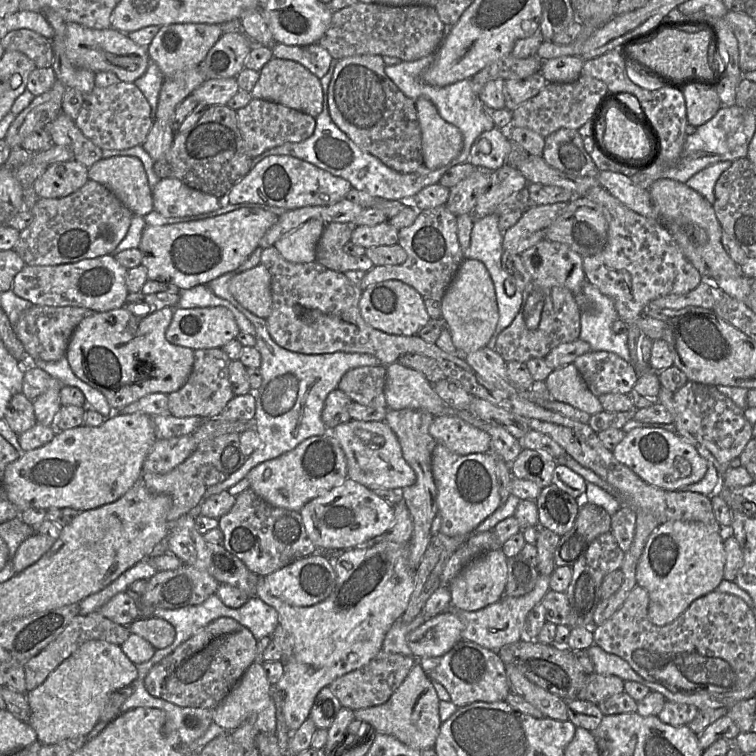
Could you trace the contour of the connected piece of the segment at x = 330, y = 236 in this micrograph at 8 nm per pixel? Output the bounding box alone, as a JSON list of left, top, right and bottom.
[316,223,375,273]

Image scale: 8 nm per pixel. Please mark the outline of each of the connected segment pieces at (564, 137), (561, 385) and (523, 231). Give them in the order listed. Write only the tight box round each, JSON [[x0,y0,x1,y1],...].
[[543,128,596,176],[544,364,603,416],[502,202,569,255]]

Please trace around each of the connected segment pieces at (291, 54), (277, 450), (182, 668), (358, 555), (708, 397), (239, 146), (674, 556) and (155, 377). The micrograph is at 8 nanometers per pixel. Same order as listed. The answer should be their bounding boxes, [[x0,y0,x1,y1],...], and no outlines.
[[272,43,333,79],[204,246,381,499],[144,617,257,710],[255,540,416,732],[657,381,753,484],[153,105,253,199],[636,521,724,626],[66,307,194,410]]

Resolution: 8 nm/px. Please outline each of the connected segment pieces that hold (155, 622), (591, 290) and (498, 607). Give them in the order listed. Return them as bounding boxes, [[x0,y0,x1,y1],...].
[[129,617,175,649],[579,281,631,363],[450,576,550,652]]

